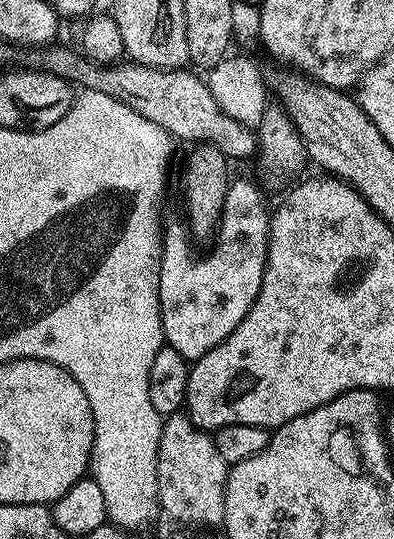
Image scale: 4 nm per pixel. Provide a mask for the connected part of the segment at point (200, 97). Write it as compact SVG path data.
M59 45L44 49L44 63L42 62L42 65L57 77L66 78L72 84L80 82L80 87L105 92L105 96L113 96L113 100L133 108L133 112L145 116L145 120L153 120L153 124L165 128L165 132L171 135L172 139L179 141L180 138L183 142L191 142L190 144L210 143L229 160L247 158L256 153L256 131L228 117L213 100L206 81L190 74L195 73L190 69L158 70L130 60L120 60L114 64L96 64L91 59L84 58L82 53L74 49L66 50Z

